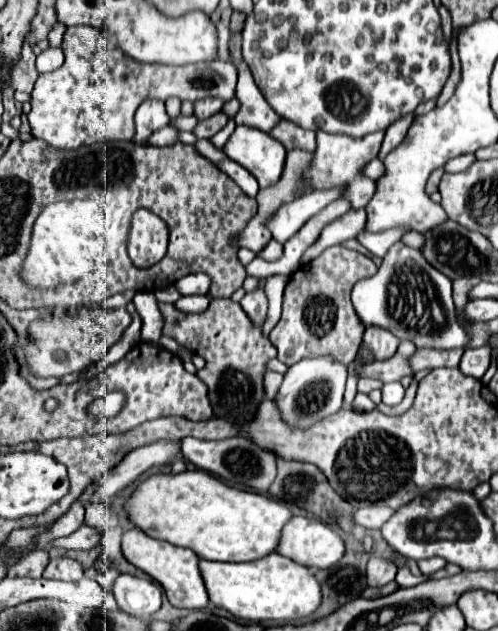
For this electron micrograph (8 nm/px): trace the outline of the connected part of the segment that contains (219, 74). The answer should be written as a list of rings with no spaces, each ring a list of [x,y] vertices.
[[[89,25],[67,27],[61,47],[65,47],[65,63],[51,73],[39,75],[35,89],[31,93],[33,99],[31,99],[31,113],[29,113],[33,135],[37,139],[47,141],[55,149],[79,149],[81,145],[119,141],[119,139],[131,141],[135,133],[133,115],[137,107],[147,99],[167,101],[169,97],[179,97],[181,101],[195,103],[197,99],[203,97],[221,97],[223,101],[229,101],[235,95],[237,67],[231,61],[195,63],[195,65],[181,65],[181,67],[133,61],[131,57],[125,57],[121,49],[117,49],[113,33],[105,35],[101,29],[93,29]]]

